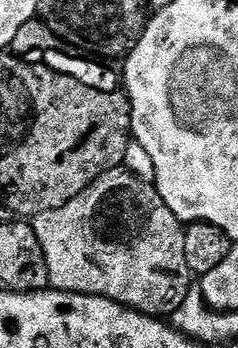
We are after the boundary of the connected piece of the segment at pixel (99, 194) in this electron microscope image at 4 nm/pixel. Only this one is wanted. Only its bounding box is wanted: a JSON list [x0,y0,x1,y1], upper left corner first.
[31,175,191,319]

